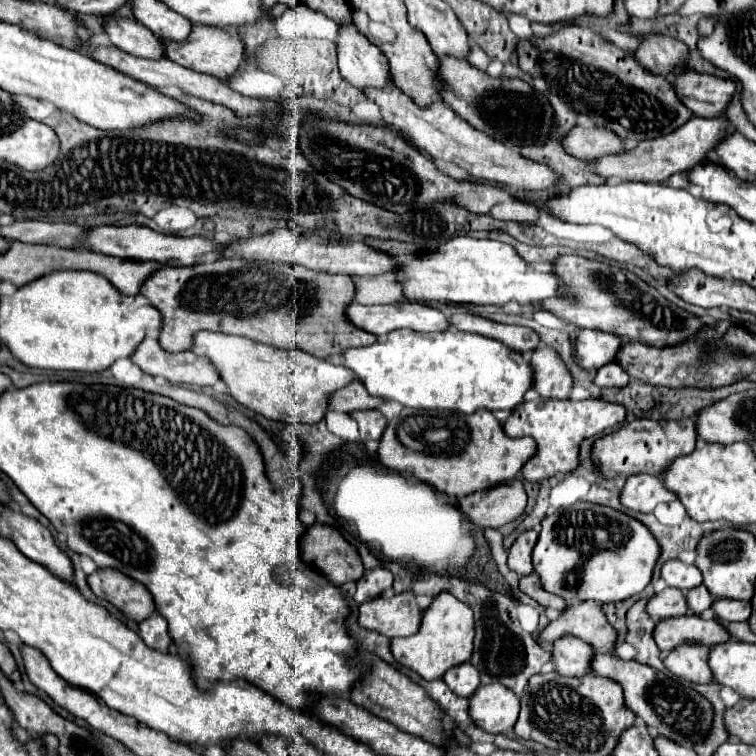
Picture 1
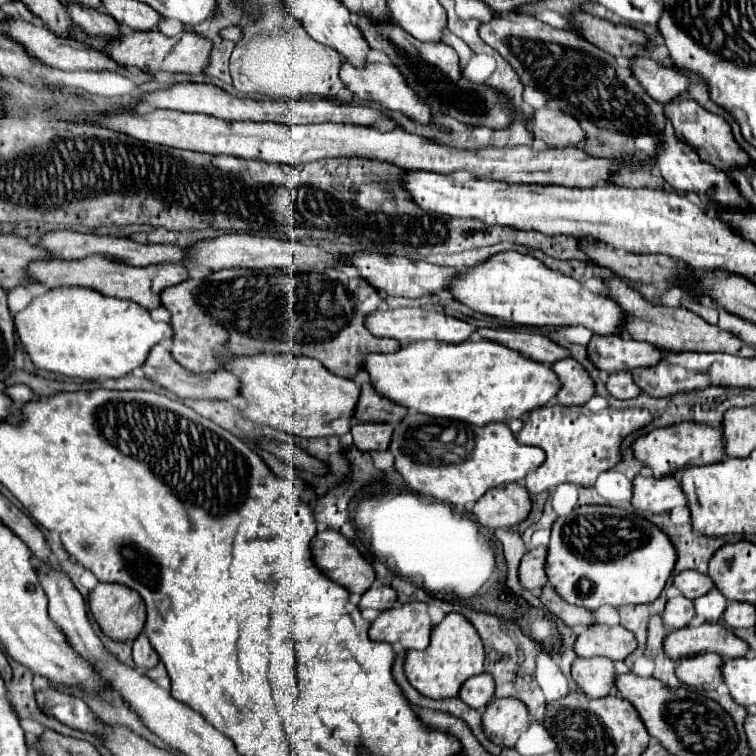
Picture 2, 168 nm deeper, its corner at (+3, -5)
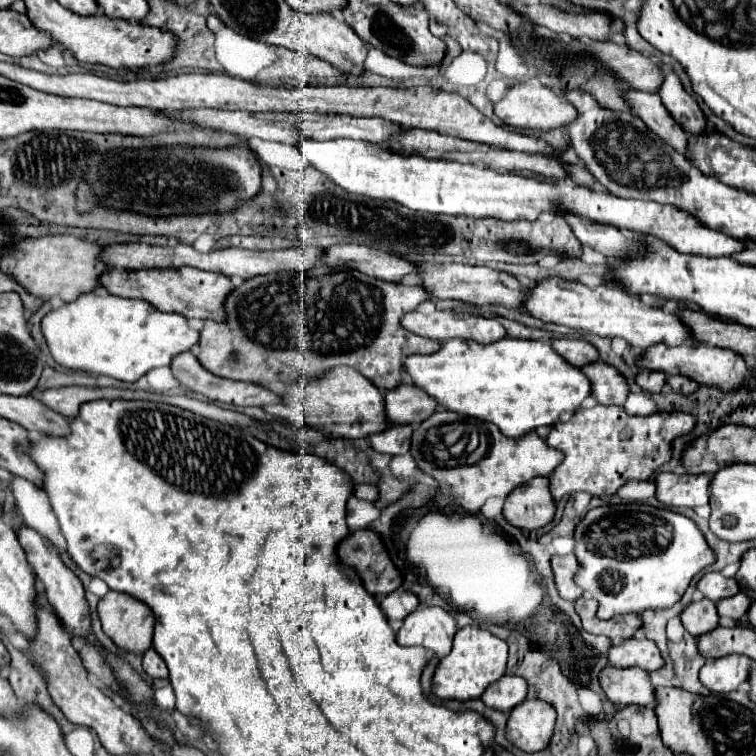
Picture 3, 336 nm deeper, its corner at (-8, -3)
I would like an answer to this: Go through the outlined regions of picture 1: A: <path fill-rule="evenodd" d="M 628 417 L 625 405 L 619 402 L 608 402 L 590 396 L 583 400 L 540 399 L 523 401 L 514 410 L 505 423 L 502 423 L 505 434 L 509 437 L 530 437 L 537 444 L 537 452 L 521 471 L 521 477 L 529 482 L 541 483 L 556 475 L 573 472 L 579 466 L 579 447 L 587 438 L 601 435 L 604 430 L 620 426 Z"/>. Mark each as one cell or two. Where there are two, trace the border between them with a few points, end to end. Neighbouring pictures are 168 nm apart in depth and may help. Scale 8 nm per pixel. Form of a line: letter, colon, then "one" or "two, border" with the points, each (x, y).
A: one

